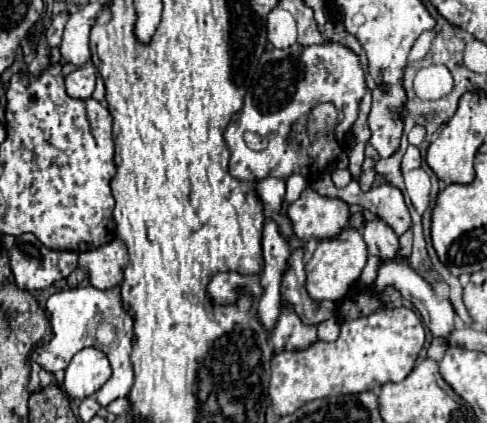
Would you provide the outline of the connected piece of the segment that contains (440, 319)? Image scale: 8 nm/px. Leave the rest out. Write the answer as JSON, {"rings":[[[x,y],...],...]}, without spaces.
{"rings":[[[407,260],[401,262],[383,262],[375,280],[375,288],[381,292],[387,286],[393,286],[401,292],[405,300],[409,300],[423,316],[425,324],[433,332],[433,336],[449,334],[455,324],[455,312],[451,302],[437,300],[431,286],[409,266]]]}

